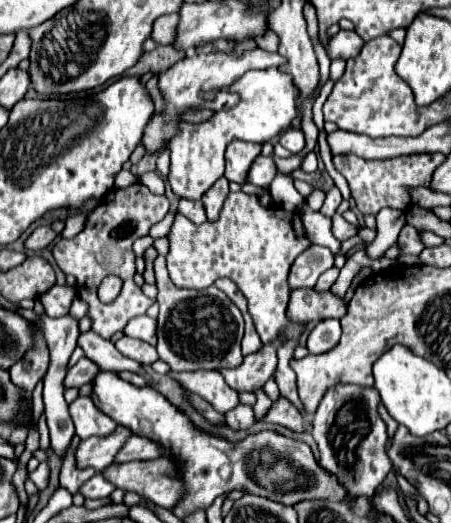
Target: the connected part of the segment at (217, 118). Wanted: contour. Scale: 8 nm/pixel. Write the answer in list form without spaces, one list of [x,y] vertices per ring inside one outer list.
[[[277,68],[247,72],[239,82],[233,84],[233,90],[239,92],[241,96],[241,102],[235,108],[215,112],[215,116],[209,118],[207,122],[197,124],[183,122],[181,132],[175,138],[171,138],[169,142],[169,150],[171,150],[169,184],[171,184],[171,190],[179,198],[199,200],[201,194],[219,176],[223,176],[225,146],[233,138],[263,144],[271,140],[273,136],[277,136],[279,132],[287,130],[293,118],[299,114],[297,88],[293,88],[291,76],[279,72]]]

